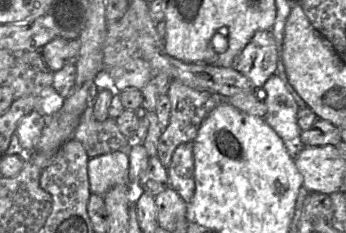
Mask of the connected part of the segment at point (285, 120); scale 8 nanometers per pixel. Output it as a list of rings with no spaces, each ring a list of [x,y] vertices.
[[[276,74],[257,90],[257,97],[267,106],[267,113],[262,118],[282,139],[288,154],[294,159],[303,148],[301,129],[297,124],[299,107],[294,98]]]

